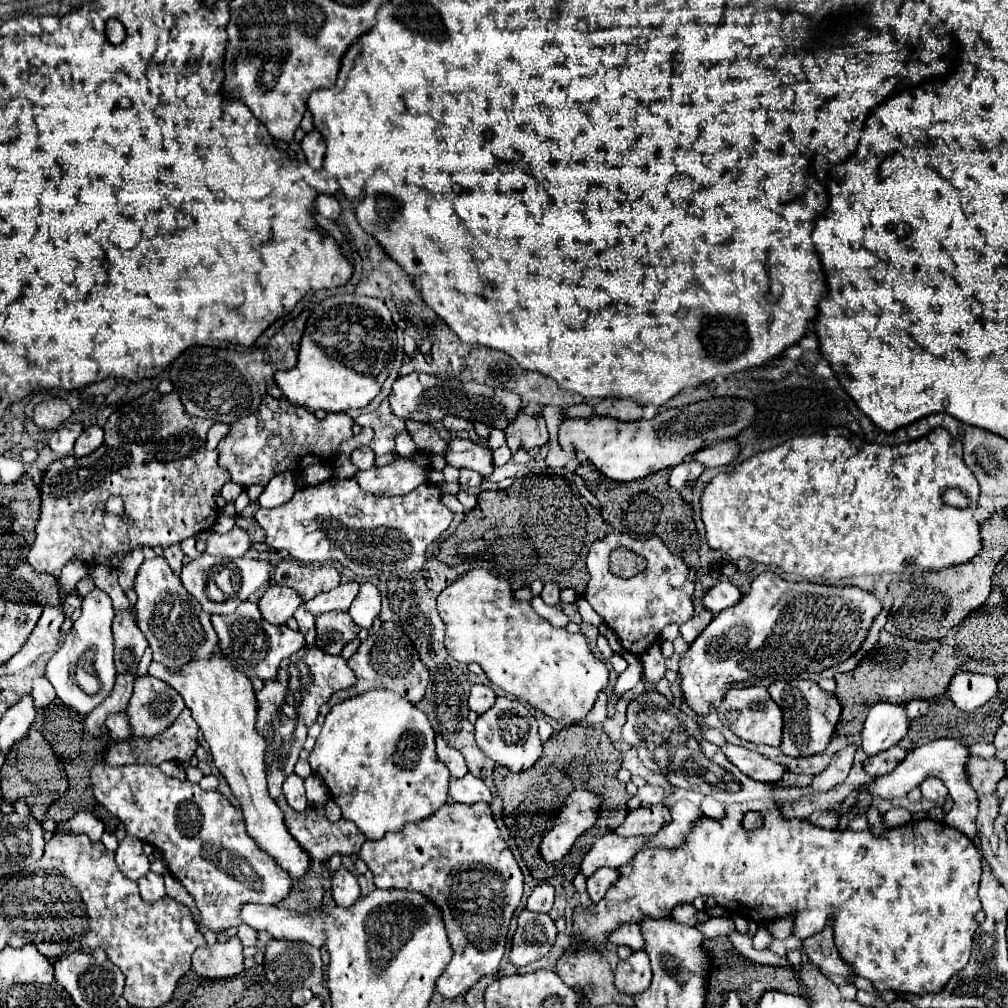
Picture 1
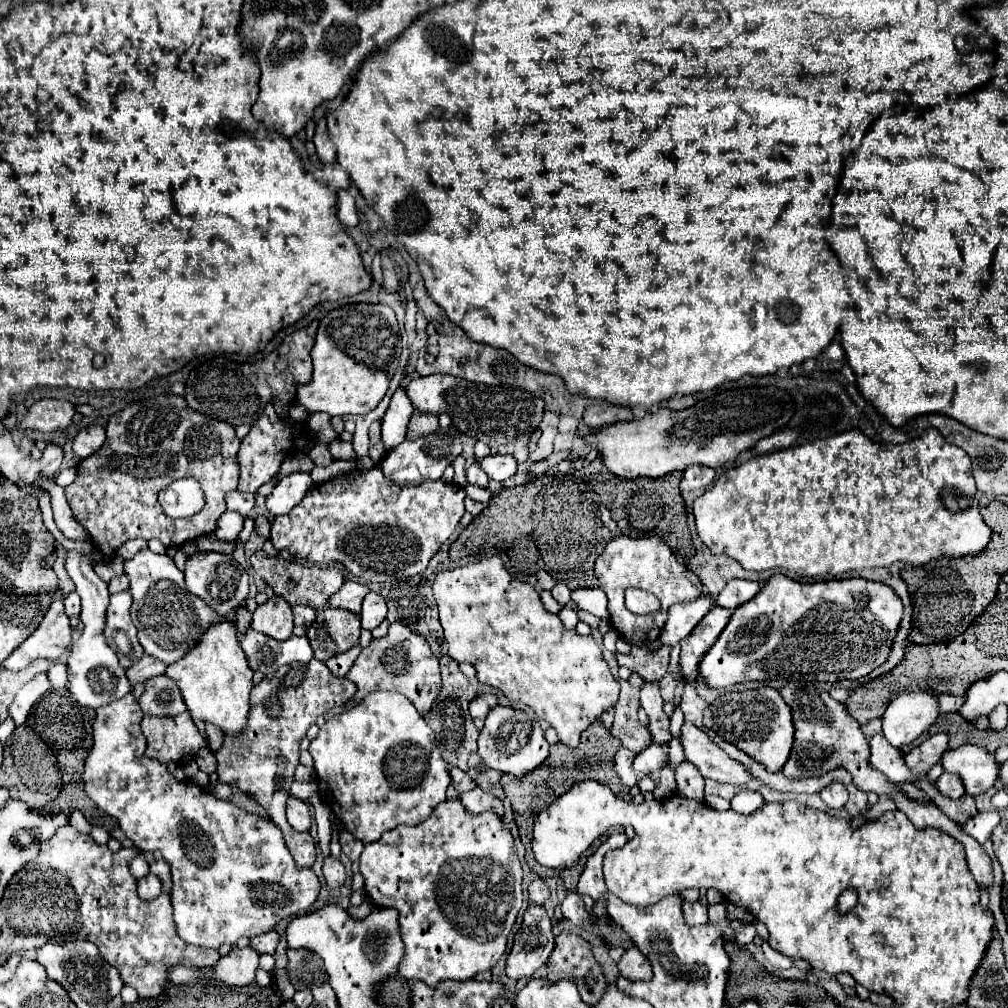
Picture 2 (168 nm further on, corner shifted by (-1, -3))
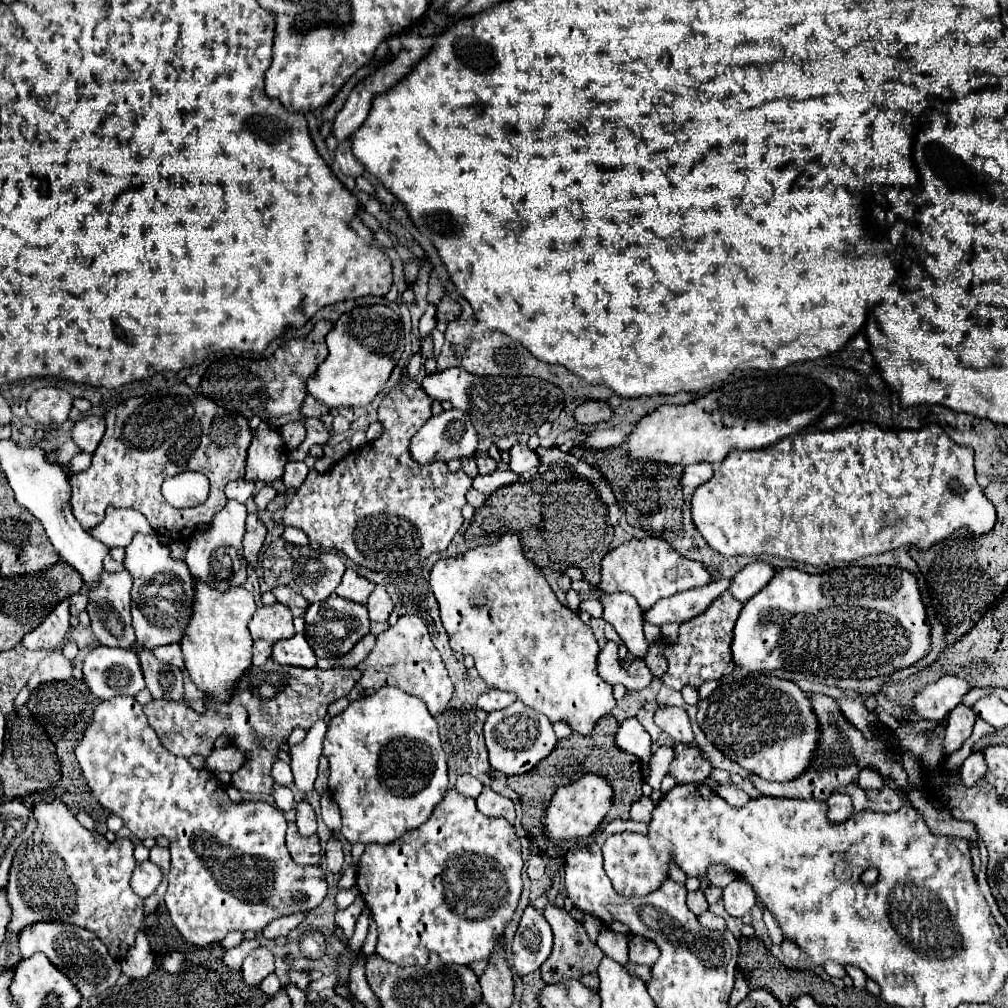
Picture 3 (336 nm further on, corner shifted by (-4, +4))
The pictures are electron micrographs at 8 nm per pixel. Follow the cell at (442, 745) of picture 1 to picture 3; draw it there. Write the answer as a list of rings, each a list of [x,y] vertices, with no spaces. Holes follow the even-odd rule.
[[[463,774],[457,778],[457,792],[465,794],[465,796],[477,798],[481,794],[481,788],[483,788],[483,784],[477,778],[473,778],[471,774]]]

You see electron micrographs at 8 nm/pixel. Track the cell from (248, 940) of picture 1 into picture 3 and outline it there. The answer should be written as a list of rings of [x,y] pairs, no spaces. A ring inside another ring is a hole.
[[[295,914],[295,916],[283,916],[283,918],[277,918],[275,922],[271,922],[265,930],[263,930],[263,936],[269,938],[269,940],[275,940],[277,936],[287,936],[289,930],[293,930],[299,922],[301,922],[303,914]]]

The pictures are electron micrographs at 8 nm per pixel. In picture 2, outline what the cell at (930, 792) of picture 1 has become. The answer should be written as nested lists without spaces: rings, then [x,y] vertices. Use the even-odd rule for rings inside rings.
[[[944,773],[936,783],[938,791],[950,799],[960,799],[964,795],[964,785],[960,781],[960,777],[956,777],[956,773]]]

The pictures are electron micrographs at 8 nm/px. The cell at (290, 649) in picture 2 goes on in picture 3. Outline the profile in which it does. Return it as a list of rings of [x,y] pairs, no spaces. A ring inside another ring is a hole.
[[[295,634],[289,640],[275,642],[269,658],[277,664],[289,664],[289,666],[301,666],[301,668],[313,668],[317,662],[317,656],[313,654],[303,634]]]

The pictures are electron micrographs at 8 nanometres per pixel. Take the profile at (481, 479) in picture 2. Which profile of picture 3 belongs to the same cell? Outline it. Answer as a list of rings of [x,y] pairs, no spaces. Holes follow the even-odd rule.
[[[477,456],[475,460],[477,460],[477,466],[479,466],[479,474],[491,474],[491,472],[497,470],[495,460],[489,458],[489,456]]]

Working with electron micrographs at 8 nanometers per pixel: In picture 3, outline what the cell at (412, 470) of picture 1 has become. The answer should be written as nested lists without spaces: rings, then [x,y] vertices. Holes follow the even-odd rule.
[[[453,408],[449,412],[441,412],[439,416],[431,416],[421,426],[421,430],[411,438],[409,454],[419,464],[431,464],[431,462],[449,462],[455,458],[473,456],[475,448],[477,448],[477,434],[475,428],[471,426],[471,420],[461,410]]]

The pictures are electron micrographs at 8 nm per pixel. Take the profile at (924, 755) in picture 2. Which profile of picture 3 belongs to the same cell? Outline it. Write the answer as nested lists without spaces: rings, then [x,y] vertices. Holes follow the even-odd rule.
[[[959,704],[955,710],[951,710],[947,718],[947,728],[945,728],[945,738],[943,738],[943,752],[951,754],[961,748],[961,744],[971,736],[973,726],[975,726],[975,714],[971,708]]]

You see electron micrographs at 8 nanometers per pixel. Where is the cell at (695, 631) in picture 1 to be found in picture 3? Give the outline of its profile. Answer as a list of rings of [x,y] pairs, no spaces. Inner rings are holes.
[[[725,592],[721,598],[717,598],[703,614],[693,618],[691,622],[685,622],[679,630],[679,640],[675,644],[667,646],[667,662],[669,670],[663,674],[663,682],[675,690],[681,690],[685,684],[699,688],[707,680],[719,680],[733,672],[731,666],[731,630],[735,626],[735,620],[741,612],[743,604],[735,598],[731,598],[729,592]]]

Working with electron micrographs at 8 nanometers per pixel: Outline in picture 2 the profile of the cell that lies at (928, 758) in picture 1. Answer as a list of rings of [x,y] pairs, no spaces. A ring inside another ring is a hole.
[[[962,745],[954,751],[946,751],[940,763],[944,771],[962,777],[966,793],[972,797],[988,791],[998,781],[998,761],[984,747]]]

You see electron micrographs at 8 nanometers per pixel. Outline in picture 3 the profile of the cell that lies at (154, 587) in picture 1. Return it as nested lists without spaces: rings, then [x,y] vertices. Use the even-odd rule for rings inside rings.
[[[137,534],[127,546],[125,568],[133,576],[131,590],[131,616],[135,628],[135,650],[153,650],[163,644],[181,642],[187,624],[191,622],[191,606],[195,600],[197,580],[191,576],[183,560],[171,558],[171,550],[161,546],[155,536]]]

